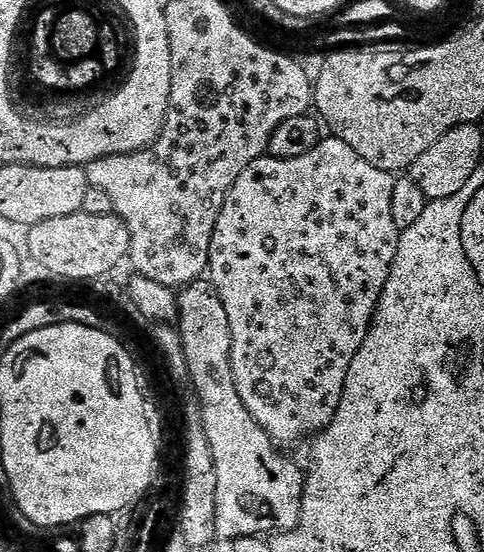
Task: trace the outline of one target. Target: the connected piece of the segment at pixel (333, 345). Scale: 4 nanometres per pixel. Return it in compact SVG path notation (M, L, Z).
M327 137L315 146L313 153L295 157L293 161L270 157L253 161L253 165L249 165L249 169L245 169L245 173L237 177L233 189L229 189L229 197L225 197L221 217L217 217L217 229L209 245L209 283L221 305L225 305L225 317L229 317L231 368L237 393L245 409L249 409L253 421L261 425L263 432L280 449L299 447L306 439L314 440L322 435L341 405L345 381L349 377L349 365L353 365L353 357L357 357L361 345L365 345L371 322L375 320L375 312L379 309L385 281L389 281L389 273L397 257L401 232L393 221L393 191L396 180L392 172L377 169L377 165L369 165L369 161L365 161L361 153L349 149L345 141Z

